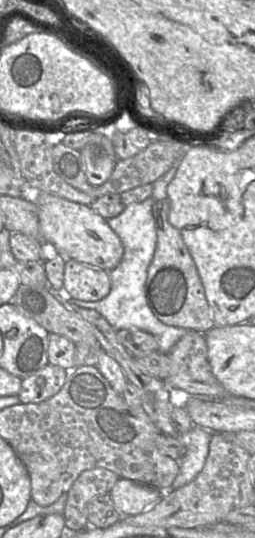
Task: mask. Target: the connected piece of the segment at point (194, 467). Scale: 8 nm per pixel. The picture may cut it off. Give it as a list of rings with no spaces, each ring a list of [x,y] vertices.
[[[193,426],[187,436],[180,436],[186,453],[180,460],[180,469],[171,489],[187,485],[202,471],[209,453],[211,436],[211,431],[197,426]]]

